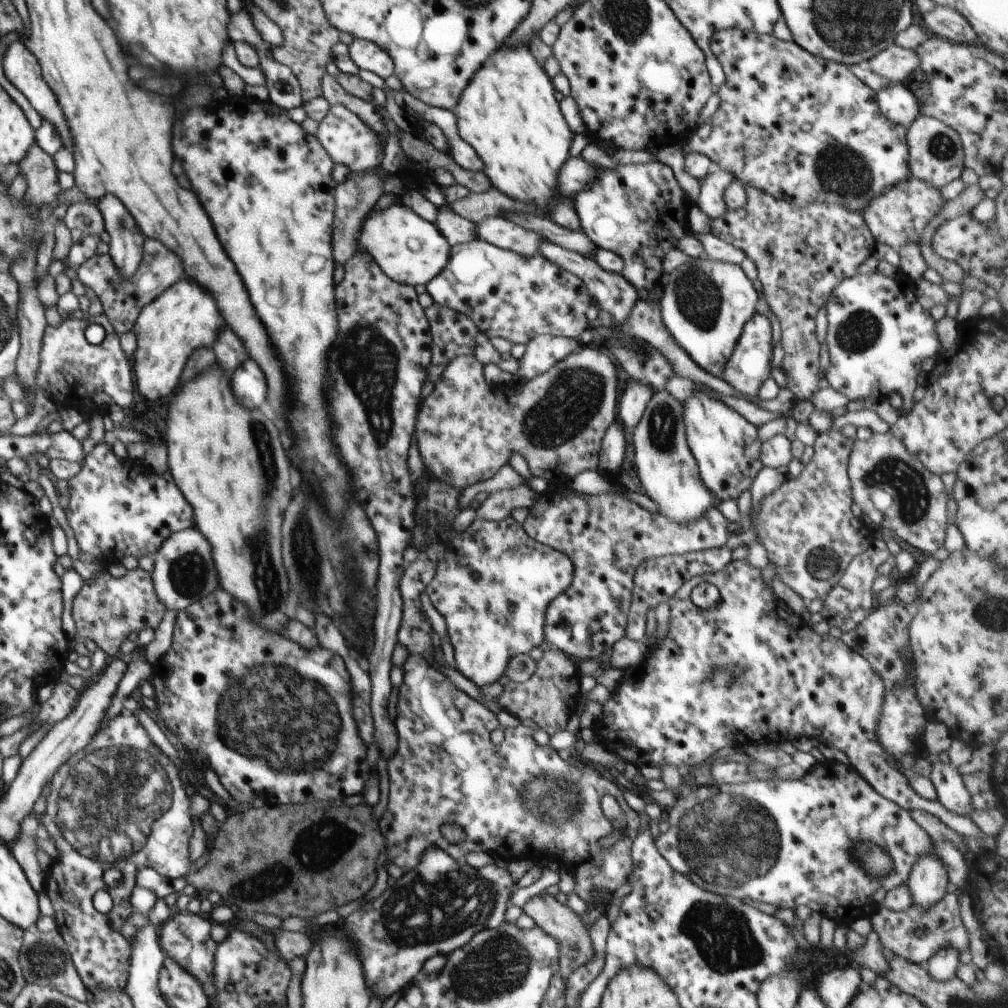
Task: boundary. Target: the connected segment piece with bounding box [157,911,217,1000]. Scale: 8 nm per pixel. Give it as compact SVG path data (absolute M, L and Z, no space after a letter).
M175 911L175 914L157 929L159 944L166 957L173 958L193 977L196 977L201 987L204 987L209 1000L215 997L213 968L215 950L217 949L217 942L210 935L211 928L212 924L210 921L198 914Z

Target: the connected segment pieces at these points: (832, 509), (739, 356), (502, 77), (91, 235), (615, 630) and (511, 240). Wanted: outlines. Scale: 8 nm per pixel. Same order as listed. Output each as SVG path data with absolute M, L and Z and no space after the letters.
M834 429L819 433L813 445L812 460L803 468L800 476L788 477L778 490L761 502L758 513L751 509L751 527L757 530L757 541L767 549L770 563L776 564L776 574L805 602L814 599L823 601L843 577L852 560L866 552L874 540L872 530L860 518L854 516L850 509L853 494L847 466L854 441Z
M756 312L744 325L732 356L725 363L723 376L720 377L734 386L738 392L754 396L759 394L763 382L770 376L772 368L772 325L767 316Z
M517 43L514 47L502 44L472 77L460 97L454 114L457 116L459 135L476 150L484 163L483 173L494 187L512 200L534 204L534 208L537 209L545 207L546 215L556 224L568 230L580 231L581 224L575 209L574 197L557 197L558 175L564 163L570 158L570 143L575 134L563 117L559 102L554 96L555 89L545 69L538 66L528 44Z
M77 202L70 205L63 221L70 229L73 240L64 264L77 270L83 262L97 254L100 234L105 230L103 216L96 205Z
M557 487L538 494L537 501L529 508L522 528L531 539L566 554L573 562L574 569L572 584L548 605L544 625L545 639L575 661L603 659L613 644L625 636L632 602L634 573L640 563L649 558L681 555L724 546L729 539L726 532L728 523L720 510L714 506L698 521L680 525L679 522L669 521L668 517L650 513L642 505L630 501L620 491L585 495L574 490L562 492Z
M488 217L475 224L476 239L493 244L501 249L508 249L524 256L537 252L544 240L538 233L526 230L508 219Z

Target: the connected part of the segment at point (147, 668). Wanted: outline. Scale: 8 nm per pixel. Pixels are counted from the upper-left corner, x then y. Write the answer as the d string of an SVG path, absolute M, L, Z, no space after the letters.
M138 646L133 653L133 662L128 664L126 672L123 674L122 680L118 688L114 692L111 707L107 710L107 715L101 723L103 727L109 723L111 718L118 716L122 710L122 702L129 694L138 686L141 686L143 681L150 680L151 676L151 663L140 658L140 647Z

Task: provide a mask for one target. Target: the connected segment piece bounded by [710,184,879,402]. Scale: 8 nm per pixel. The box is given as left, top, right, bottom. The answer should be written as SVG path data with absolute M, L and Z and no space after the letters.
M744 186L747 192L746 206L735 211L727 210L722 217L712 219L711 233L739 248L754 261L757 278L762 282L762 292L781 324L781 342L785 352L781 367L787 376L788 390L796 402L808 401L820 389L820 380L825 378L825 372L820 367L821 344L816 338L816 314L827 303L834 287L845 278L856 275L859 266L868 257L877 254L879 248L860 213L846 210L836 203L810 203L797 207L756 187Z

